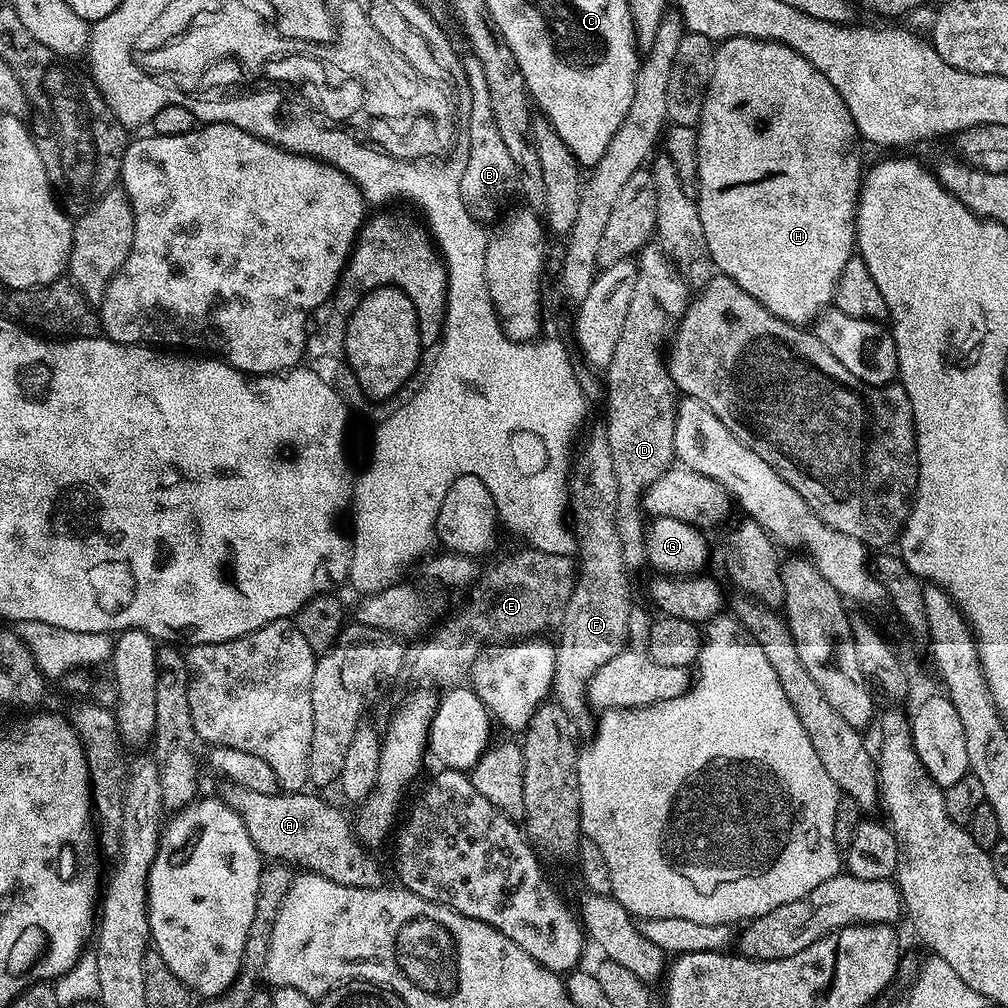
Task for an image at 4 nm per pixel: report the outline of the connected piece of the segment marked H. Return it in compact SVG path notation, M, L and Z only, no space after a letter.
M730 38L721 40L715 45L712 53L712 73L706 90L706 98L702 102L700 123L695 125L696 145L698 146L698 170L696 171L696 188L694 199L696 209L702 218L702 230L706 234L708 256L716 263L715 271L722 276L729 276L750 298L758 298L770 314L782 318L797 326L808 326L829 305L832 295L836 293L836 283L842 274L842 266L853 259L856 248L856 203L860 200L862 183L862 167L860 168L860 132L854 126L854 118L850 118L850 110L826 82L826 74L822 74L802 54L790 50L790 46L780 44L776 40L755 40L754 38Z

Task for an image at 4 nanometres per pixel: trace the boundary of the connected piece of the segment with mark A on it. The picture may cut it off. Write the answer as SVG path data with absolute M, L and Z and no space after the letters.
M225 783L222 799L224 803L230 805L242 818L246 826L246 834L250 834L250 842L260 851L261 857L272 862L283 862L288 866L295 866L300 870L307 870L312 874L319 874L338 882L342 886L351 888L379 888L380 868L376 865L376 860L371 856L369 849L362 843L353 821L348 821L348 816L340 808L335 808L332 804L327 804L324 800L319 800L316 796L307 796L304 792L287 792L281 790L274 794L254 794L254 790L246 790L237 784Z

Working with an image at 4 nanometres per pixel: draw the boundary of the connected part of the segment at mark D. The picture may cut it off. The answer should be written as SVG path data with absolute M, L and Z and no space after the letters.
M659 243L645 244L634 261L637 281L634 282L634 290L629 298L629 309L626 311L621 337L618 338L613 358L606 369L606 435L614 458L614 478L618 482L616 529L624 547L624 567L628 570L645 567L646 564L646 516L642 511L644 491L674 464L674 422L678 389L670 378L662 349L669 337L675 333L676 325L679 324L690 301L690 292L688 294L681 269L673 264Z

